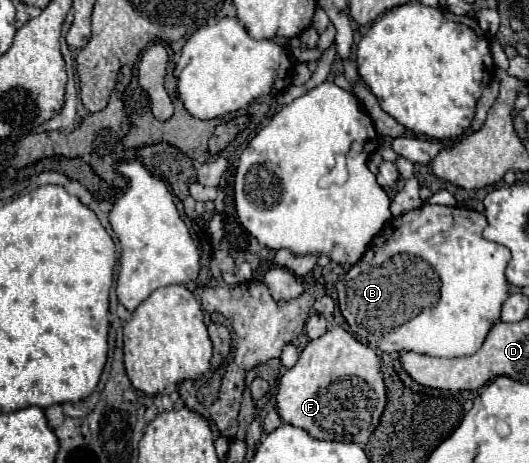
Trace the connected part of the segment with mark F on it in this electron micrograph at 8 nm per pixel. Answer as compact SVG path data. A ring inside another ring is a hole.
M331 328L321 338L311 340L301 350L297 364L283 372L275 400L281 420L307 430L311 438L365 446L385 408L379 358L343 328Z

